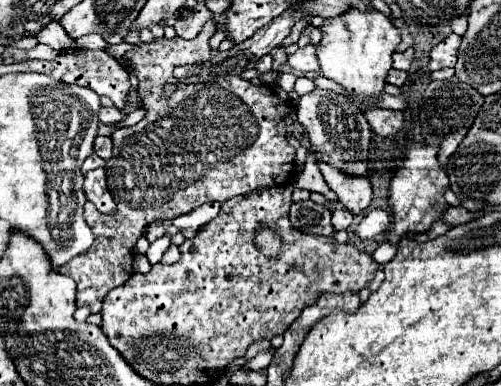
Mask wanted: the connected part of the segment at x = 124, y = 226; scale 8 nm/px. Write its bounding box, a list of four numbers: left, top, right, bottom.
[59,20,295,314]

